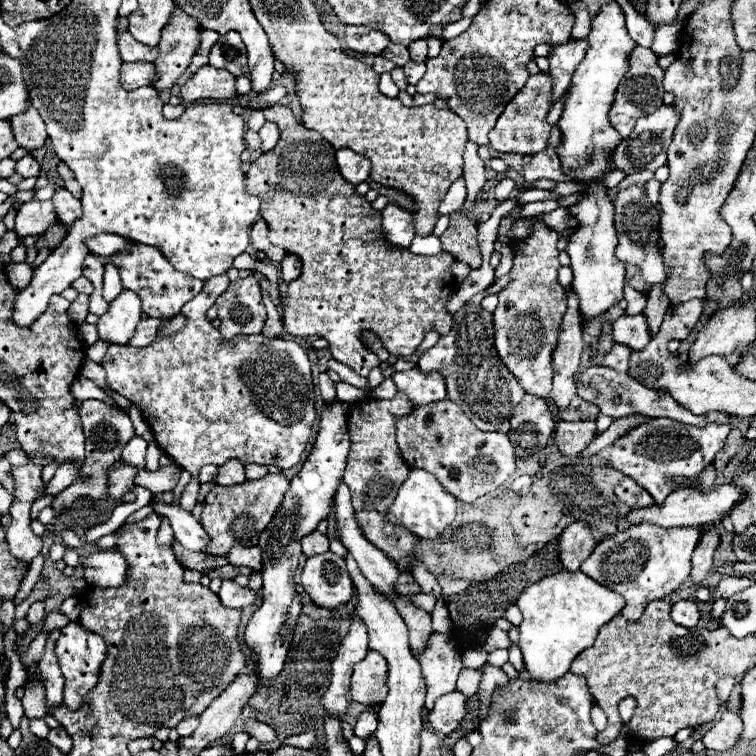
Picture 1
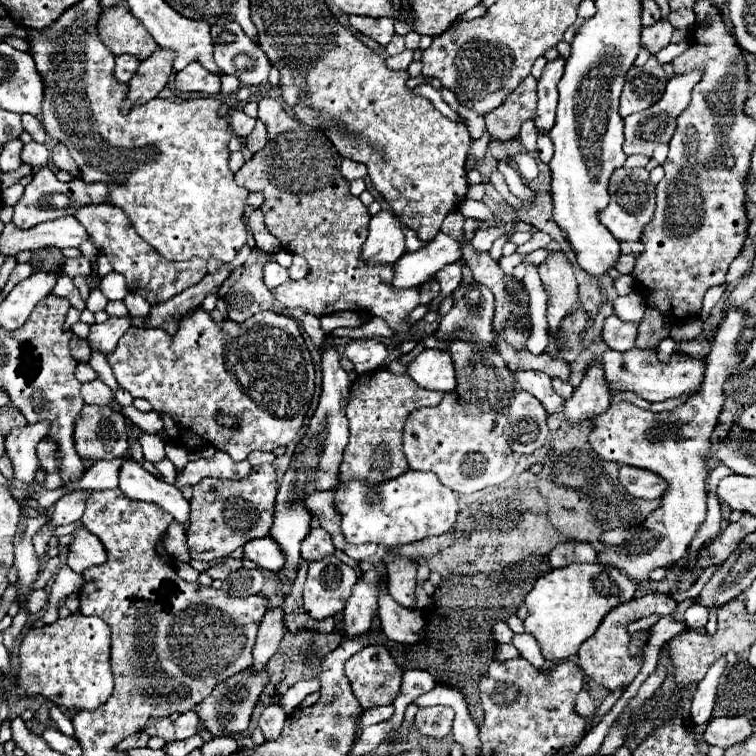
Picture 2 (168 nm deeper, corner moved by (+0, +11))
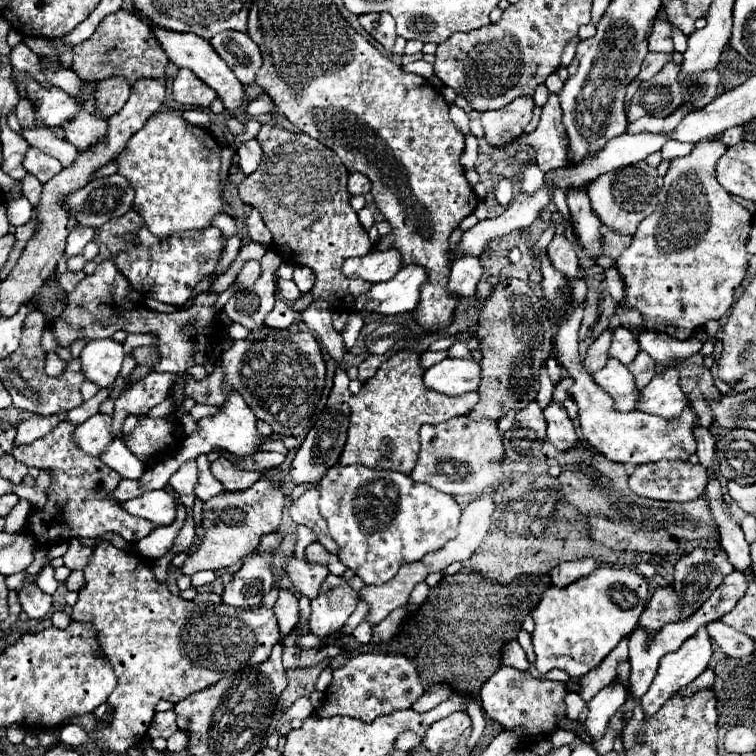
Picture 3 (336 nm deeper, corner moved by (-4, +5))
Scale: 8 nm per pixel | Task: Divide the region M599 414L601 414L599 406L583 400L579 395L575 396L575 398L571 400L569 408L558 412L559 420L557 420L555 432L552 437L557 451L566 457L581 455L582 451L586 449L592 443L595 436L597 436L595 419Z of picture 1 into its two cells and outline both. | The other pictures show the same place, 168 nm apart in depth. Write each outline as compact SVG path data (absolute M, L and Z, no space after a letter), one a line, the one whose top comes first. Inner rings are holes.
M579 395L571 400L569 408L558 412L559 419L568 422L596 419L599 414L601 414L599 406L592 404L592 402L583 400Z
M559 419L552 439L561 455L572 457L581 455L582 451L592 443L595 436L597 436L595 419L579 422Z

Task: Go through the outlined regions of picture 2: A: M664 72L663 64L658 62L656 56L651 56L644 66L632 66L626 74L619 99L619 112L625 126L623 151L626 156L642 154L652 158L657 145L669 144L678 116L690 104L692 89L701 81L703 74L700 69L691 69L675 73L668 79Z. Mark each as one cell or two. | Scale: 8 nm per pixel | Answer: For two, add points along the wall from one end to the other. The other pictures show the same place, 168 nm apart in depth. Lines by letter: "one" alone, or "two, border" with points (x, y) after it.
A: two, border (669, 79), (658, 101), (623, 118)

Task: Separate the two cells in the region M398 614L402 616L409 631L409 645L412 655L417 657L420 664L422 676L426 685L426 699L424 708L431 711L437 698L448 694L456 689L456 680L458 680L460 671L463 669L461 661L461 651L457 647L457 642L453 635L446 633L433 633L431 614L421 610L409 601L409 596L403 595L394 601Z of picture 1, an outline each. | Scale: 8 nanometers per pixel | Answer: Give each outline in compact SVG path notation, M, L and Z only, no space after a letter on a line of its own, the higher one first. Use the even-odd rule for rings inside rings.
M403 595L394 601L398 614L402 616L409 631L409 645L414 657L424 653L433 633L431 614L421 610L409 601L409 596Z
M432 633L430 641L424 653L417 656L420 664L422 676L426 685L426 699L424 701L424 708L431 711L431 708L436 703L437 698L448 694L456 689L456 680L458 680L460 671L463 669L461 661L461 651L457 647L457 642L453 635L446 633Z

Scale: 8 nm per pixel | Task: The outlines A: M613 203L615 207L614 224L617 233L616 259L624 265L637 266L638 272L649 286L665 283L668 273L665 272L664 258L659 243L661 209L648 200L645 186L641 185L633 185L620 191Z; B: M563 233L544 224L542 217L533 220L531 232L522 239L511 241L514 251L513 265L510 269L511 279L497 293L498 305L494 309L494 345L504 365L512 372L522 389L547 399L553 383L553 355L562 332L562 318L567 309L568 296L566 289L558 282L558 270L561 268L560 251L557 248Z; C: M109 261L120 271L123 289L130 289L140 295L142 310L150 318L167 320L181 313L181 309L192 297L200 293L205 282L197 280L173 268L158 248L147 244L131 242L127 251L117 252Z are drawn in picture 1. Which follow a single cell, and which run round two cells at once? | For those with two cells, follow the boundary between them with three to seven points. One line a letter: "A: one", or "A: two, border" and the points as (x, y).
A: one
B: one
C: one

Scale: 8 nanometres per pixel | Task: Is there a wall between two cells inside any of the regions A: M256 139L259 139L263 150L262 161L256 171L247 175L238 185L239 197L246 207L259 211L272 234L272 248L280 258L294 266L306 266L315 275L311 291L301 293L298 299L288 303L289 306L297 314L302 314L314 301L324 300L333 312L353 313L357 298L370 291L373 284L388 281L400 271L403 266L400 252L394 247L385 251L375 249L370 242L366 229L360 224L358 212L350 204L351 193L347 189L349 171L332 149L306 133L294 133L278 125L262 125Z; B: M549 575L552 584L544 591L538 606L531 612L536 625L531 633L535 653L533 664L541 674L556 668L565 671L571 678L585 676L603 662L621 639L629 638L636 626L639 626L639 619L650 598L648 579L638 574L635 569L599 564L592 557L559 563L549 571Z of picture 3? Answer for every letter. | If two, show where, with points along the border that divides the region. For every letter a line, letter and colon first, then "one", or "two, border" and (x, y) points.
A: two, border (374, 248), (361, 256), (349, 257), (340, 268), (348, 277), (360, 278), (372, 284)
B: two, border (599, 565), (588, 574), (577, 578), (565, 586), (551, 586)

